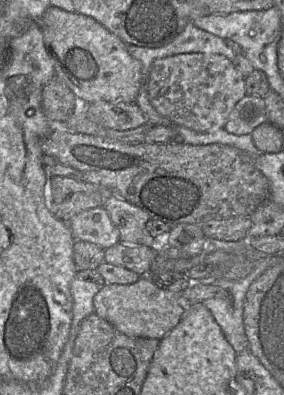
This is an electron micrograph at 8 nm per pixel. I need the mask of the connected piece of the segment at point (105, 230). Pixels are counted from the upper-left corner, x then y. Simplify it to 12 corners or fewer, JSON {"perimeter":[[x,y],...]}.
{"perimeter":[[103,206],[68,225],[76,240],[104,250],[120,243]]}

